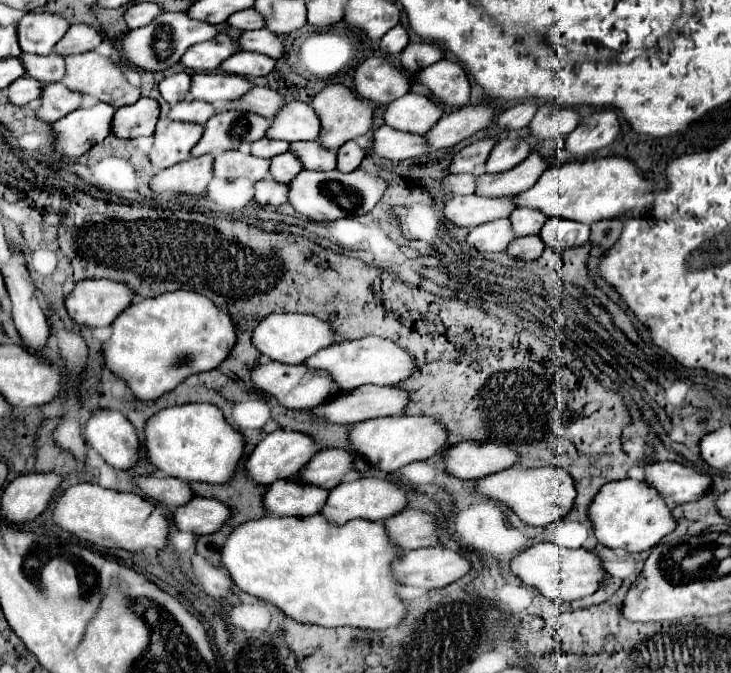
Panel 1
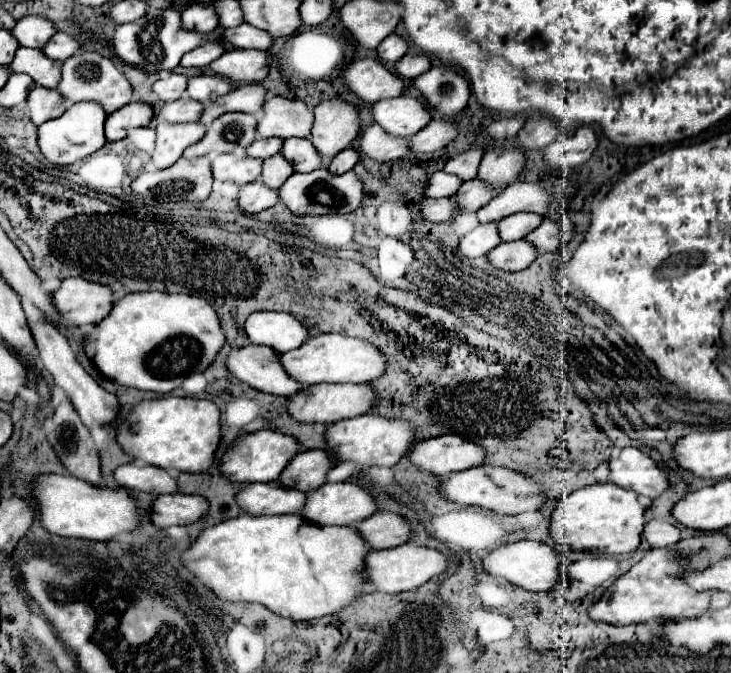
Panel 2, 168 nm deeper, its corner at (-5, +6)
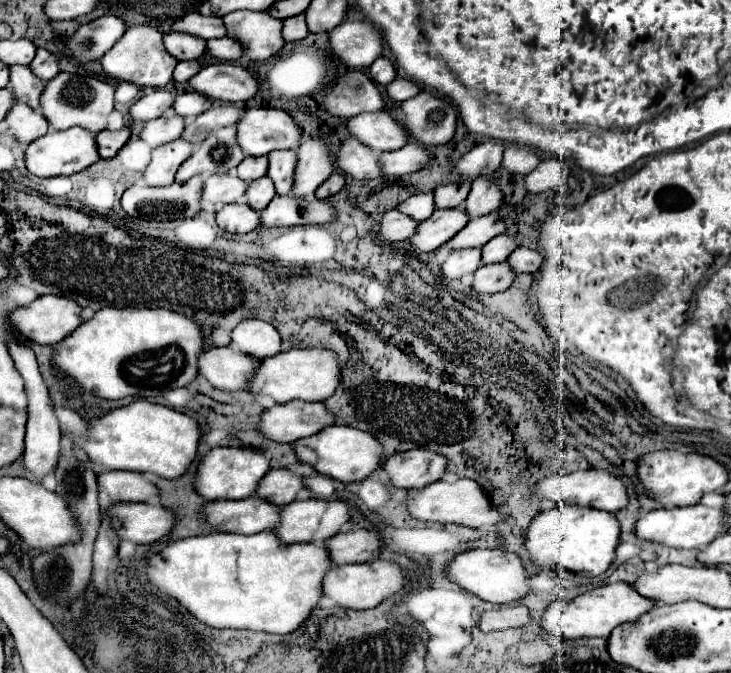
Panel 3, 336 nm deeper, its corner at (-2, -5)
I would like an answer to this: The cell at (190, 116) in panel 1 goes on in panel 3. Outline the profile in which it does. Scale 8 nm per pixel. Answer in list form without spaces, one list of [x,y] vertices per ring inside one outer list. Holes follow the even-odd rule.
[[[172,114],[170,118],[156,118],[146,122],[144,130],[140,132],[140,138],[150,144],[150,148],[156,148],[160,144],[166,144],[170,140],[176,140],[182,136],[186,128],[186,122],[182,116]]]

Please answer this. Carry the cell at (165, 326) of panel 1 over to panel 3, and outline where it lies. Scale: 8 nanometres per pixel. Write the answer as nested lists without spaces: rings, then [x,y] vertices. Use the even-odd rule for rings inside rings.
[[[102,308],[90,320],[82,322],[62,346],[56,348],[54,366],[60,378],[72,378],[84,390],[94,392],[106,400],[132,398],[158,398],[174,388],[188,386],[198,374],[198,356],[202,352],[202,328],[188,316],[166,308]]]

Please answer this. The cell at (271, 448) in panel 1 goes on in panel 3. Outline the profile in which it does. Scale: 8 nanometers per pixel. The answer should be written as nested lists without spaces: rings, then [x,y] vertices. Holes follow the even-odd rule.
[[[212,448],[200,462],[196,474],[196,492],[206,500],[240,500],[256,494],[260,480],[270,470],[268,458],[254,448]]]

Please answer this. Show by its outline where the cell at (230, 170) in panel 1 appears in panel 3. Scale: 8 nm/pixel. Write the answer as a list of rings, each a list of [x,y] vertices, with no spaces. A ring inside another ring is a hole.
[[[212,174],[204,180],[202,198],[212,204],[230,204],[238,202],[246,194],[248,182],[230,174]]]

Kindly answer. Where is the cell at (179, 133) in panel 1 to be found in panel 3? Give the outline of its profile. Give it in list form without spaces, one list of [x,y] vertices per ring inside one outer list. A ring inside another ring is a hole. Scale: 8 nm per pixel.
[[[178,138],[168,144],[162,144],[152,150],[152,162],[144,172],[144,180],[148,186],[168,186],[174,182],[174,174],[178,166],[192,154],[194,144]],[[180,142],[180,144],[174,144]]]

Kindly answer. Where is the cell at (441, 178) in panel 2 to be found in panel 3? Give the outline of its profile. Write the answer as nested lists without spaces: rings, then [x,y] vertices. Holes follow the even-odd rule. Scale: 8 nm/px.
[[[424,192],[424,194],[414,194],[410,196],[406,202],[398,204],[400,212],[406,212],[408,216],[412,216],[414,220],[422,222],[426,218],[432,216],[432,212],[436,210],[436,202],[434,202],[434,192]]]

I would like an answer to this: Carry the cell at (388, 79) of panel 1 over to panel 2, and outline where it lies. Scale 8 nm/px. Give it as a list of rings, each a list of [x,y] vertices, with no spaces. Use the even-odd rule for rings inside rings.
[[[357,59],[343,73],[345,87],[365,103],[375,103],[403,93],[403,79],[385,69],[377,59]]]

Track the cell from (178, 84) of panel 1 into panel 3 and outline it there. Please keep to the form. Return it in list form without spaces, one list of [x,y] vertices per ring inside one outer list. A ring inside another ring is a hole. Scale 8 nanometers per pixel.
[[[146,90],[146,94],[130,108],[134,120],[148,122],[162,116],[174,104],[174,94],[170,90]]]

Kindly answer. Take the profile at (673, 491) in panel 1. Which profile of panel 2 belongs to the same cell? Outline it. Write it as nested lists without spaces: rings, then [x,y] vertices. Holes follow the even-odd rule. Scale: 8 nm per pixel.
[[[625,447],[617,457],[611,457],[607,465],[609,483],[631,489],[649,499],[659,497],[669,487],[665,473],[641,449]]]

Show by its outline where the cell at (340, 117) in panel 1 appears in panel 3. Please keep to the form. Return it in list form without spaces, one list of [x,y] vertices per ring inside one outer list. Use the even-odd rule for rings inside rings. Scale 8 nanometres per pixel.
[[[306,138],[298,148],[294,196],[310,196],[334,172],[334,154],[324,138]]]

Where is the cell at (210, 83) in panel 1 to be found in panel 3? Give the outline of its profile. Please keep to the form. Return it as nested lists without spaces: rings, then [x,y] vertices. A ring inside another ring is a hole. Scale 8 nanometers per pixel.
[[[184,92],[180,96],[176,96],[174,102],[174,112],[184,116],[184,118],[194,118],[202,112],[206,112],[212,106],[212,100],[208,100],[204,94],[200,92]]]

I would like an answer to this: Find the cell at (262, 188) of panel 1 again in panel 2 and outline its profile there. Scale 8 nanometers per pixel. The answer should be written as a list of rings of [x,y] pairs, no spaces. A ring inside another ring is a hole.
[[[261,181],[243,185],[239,191],[239,197],[237,197],[237,203],[245,215],[253,215],[253,213],[259,213],[263,209],[269,209],[277,201],[279,199],[277,199],[275,189],[267,189]]]

